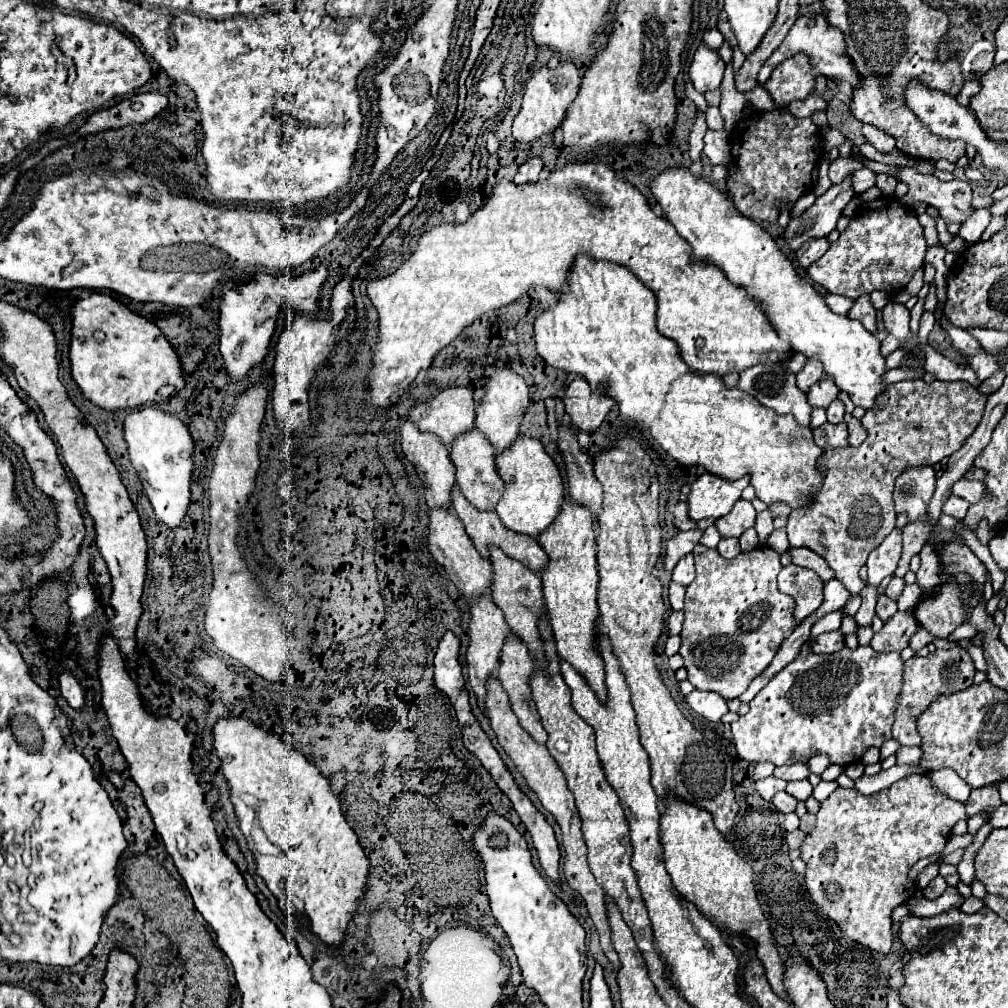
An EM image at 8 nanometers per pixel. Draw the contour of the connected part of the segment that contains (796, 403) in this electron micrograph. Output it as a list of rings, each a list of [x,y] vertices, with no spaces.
[[[756,364],[742,372],[738,372],[738,388],[752,398],[756,398],[762,406],[774,410],[776,414],[794,414],[798,424],[810,424],[812,406],[806,400],[806,394],[796,388],[796,374],[788,370],[786,364]]]

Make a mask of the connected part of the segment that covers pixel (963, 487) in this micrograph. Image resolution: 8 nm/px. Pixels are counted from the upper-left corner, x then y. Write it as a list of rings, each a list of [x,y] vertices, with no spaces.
[[[960,478],[960,480],[952,486],[952,494],[968,500],[970,504],[976,504],[978,500],[986,498],[984,484],[978,482],[978,480],[966,480],[966,478]]]

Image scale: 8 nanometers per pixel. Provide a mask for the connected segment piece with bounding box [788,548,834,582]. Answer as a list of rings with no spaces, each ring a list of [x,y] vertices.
[[[790,548],[788,552],[792,556],[792,564],[798,564],[798,566],[804,566],[804,568],[814,570],[824,582],[828,582],[830,578],[834,578],[834,572],[830,572],[830,566],[826,564],[826,560],[822,560],[812,550],[806,550],[806,548]]]

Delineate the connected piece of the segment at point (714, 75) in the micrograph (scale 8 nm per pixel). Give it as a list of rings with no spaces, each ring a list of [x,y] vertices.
[[[704,42],[698,46],[698,50],[694,52],[688,76],[694,84],[694,88],[702,94],[706,94],[708,90],[716,90],[720,80],[722,80],[722,72],[724,72],[724,62],[718,56],[716,50],[708,48]]]

